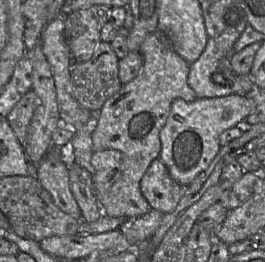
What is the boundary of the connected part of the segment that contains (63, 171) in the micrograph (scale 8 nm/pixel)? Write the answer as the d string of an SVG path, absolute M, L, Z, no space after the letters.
M50 147L46 157L37 166L37 178L51 194L53 202L63 212L81 218L80 208L71 191L69 168L61 159L61 148Z

